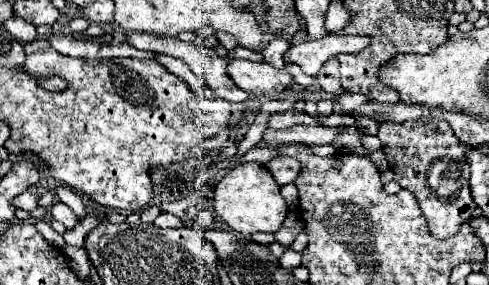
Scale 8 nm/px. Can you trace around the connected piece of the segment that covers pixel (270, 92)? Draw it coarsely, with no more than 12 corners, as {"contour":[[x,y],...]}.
{"contour":[[230,60],[228,76],[254,96],[278,98],[292,84],[286,70]]}

